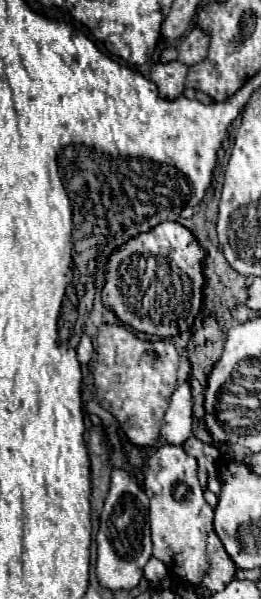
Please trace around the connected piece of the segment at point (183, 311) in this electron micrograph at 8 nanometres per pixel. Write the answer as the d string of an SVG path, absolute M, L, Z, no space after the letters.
M164 221L114 251L108 261L102 301L122 323L138 333L152 337L180 335L194 325L202 307L204 255L204 249L186 227Z

